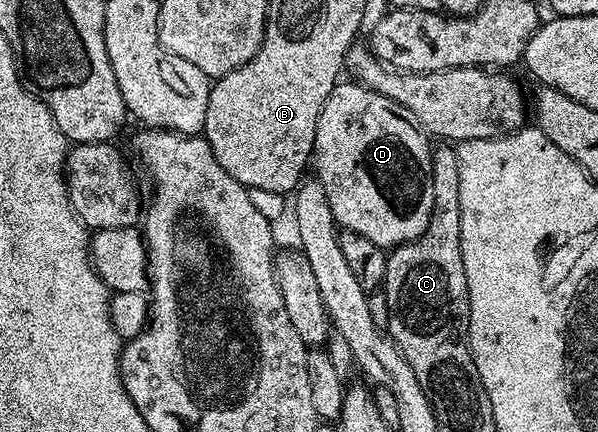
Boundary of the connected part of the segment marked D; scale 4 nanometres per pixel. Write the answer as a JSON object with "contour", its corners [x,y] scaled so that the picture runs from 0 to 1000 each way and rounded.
{"contour":[[[600,192],[575,194],[562,194],[559,211],[548,222],[545,238],[538,248],[538,266],[532,266],[532,294],[528,296],[525,340],[522,343],[525,391],[528,382],[528,403],[525,405],[542,433],[543,456],[550,465],[552,484],[557,488],[557,505],[569,530],[599,535],[599,544],[607,544],[610,553],[620,553],[622,560],[632,563],[632,572],[639,572],[644,581],[654,581],[666,567],[699,553],[714,532],[721,512],[722,488],[727,479],[726,414],[722,412],[726,336],[721,336],[724,329],[719,324],[717,310],[711,308],[699,282],[682,264],[679,248],[672,248],[659,229],[652,229],[632,211],[614,206],[610,197]]]}

